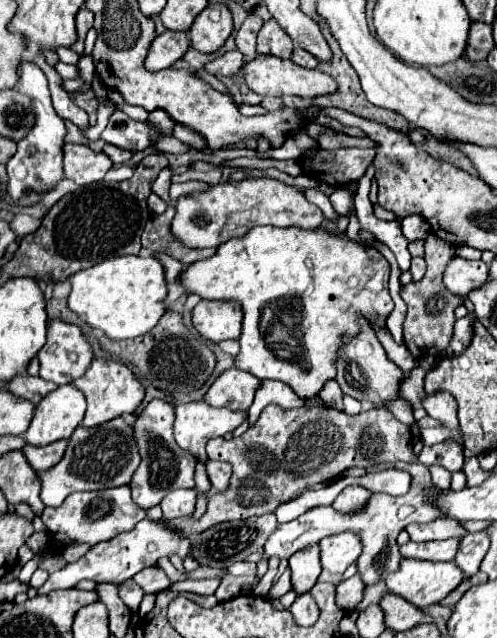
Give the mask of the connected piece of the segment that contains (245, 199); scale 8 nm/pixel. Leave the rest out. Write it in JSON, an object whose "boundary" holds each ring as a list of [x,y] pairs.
{"boundary":[[[247,178],[243,182],[219,182],[209,192],[179,198],[177,214],[171,224],[173,236],[189,248],[217,248],[229,238],[241,238],[257,224],[297,226],[317,230],[323,222],[323,212],[305,200],[299,188],[281,184],[273,178]]]}

